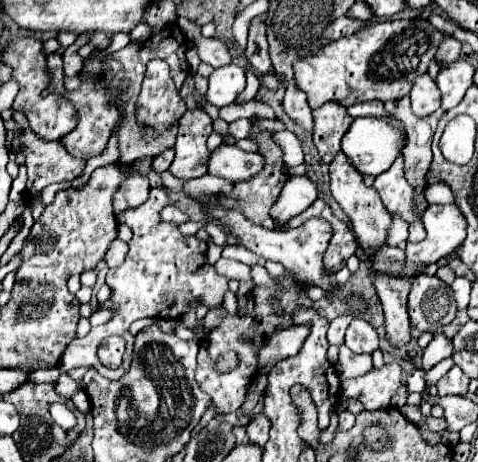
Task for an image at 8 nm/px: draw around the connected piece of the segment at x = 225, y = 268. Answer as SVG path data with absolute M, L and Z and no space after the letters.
M219 258L219 262L215 264L215 270L219 274L223 274L225 278L239 278L241 282L251 278L249 266L241 264L241 262L235 262L235 260L227 260L227 258Z

